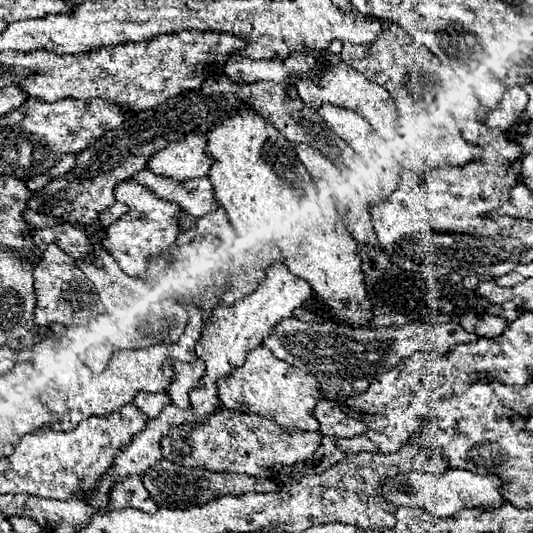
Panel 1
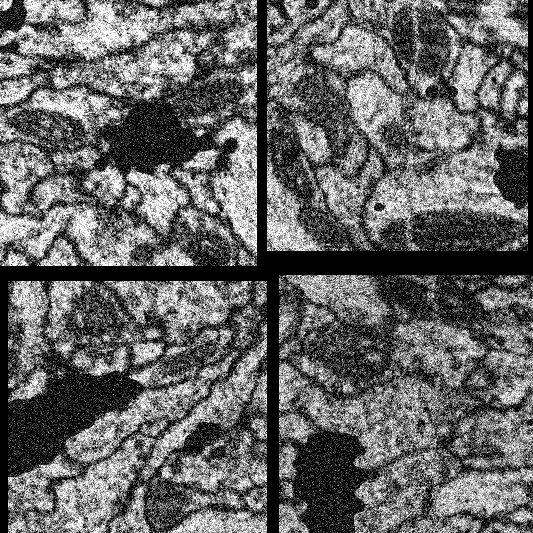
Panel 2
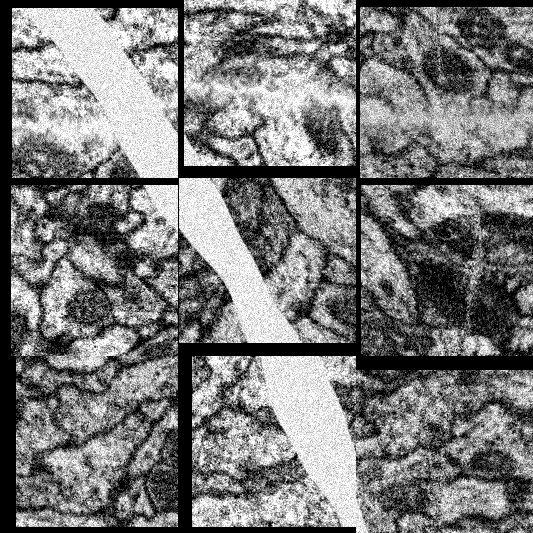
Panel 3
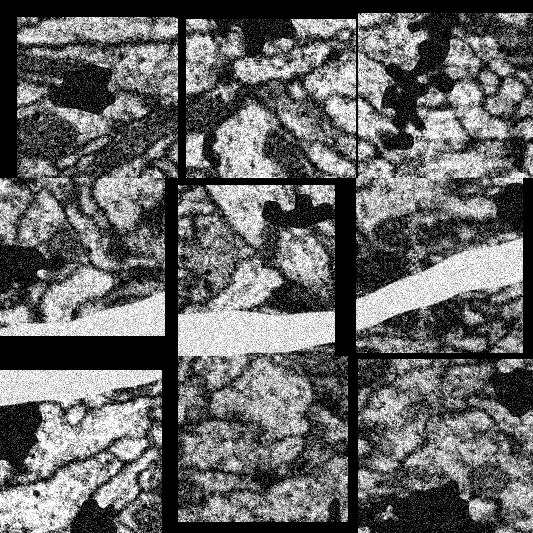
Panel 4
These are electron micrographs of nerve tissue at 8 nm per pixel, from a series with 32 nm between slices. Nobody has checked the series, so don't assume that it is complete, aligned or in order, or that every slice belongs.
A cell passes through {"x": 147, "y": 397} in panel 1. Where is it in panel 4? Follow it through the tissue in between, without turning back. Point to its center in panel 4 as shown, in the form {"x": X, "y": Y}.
{"x": 129, "y": 450}

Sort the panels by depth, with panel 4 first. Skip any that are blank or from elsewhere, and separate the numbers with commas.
4, 1, 3, 2

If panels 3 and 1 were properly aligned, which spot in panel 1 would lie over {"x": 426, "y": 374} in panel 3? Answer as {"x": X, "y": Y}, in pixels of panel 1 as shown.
{"x": 400, "y": 366}

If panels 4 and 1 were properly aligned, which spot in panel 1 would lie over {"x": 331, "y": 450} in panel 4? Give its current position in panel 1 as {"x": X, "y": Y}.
{"x": 346, "y": 447}

